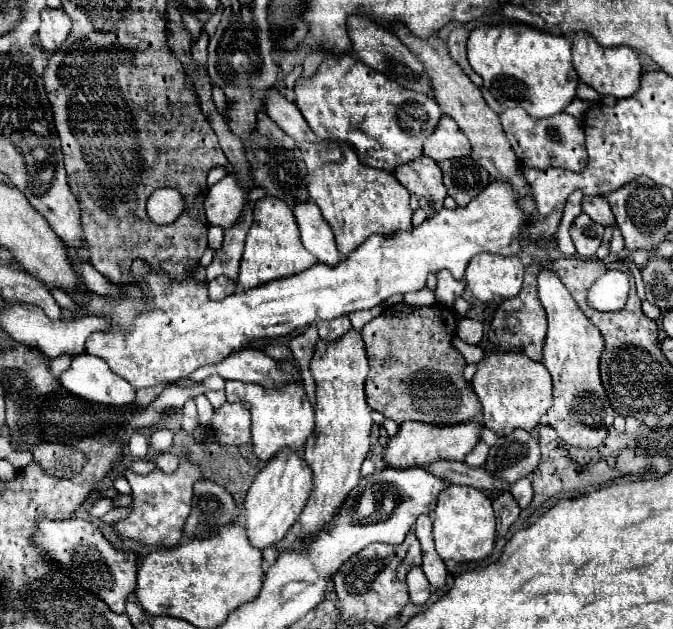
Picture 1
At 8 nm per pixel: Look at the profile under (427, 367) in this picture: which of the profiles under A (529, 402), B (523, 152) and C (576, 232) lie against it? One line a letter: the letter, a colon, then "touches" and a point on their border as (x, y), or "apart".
A: touches (477, 396)
B: apart
C: apart

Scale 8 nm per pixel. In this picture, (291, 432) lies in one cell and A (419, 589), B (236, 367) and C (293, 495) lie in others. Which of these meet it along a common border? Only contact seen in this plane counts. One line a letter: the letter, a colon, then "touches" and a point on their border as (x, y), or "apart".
A: apart
B: touches (259, 383)
C: touches (282, 448)

